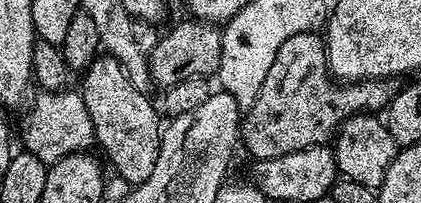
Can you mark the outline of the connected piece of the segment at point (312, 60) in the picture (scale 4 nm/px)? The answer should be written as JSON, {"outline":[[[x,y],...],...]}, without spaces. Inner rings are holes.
{"outline":[[[316,31],[295,34],[284,42],[275,55],[275,62],[263,81],[262,89],[254,104],[244,113],[241,122],[240,143],[245,144],[254,161],[274,160],[283,154],[295,154],[295,150],[310,148],[316,144],[325,144],[334,139],[342,120],[358,114],[377,114],[388,108],[391,95],[390,81],[359,80],[356,82],[338,82],[331,78],[329,59],[325,53],[325,41]]]}

